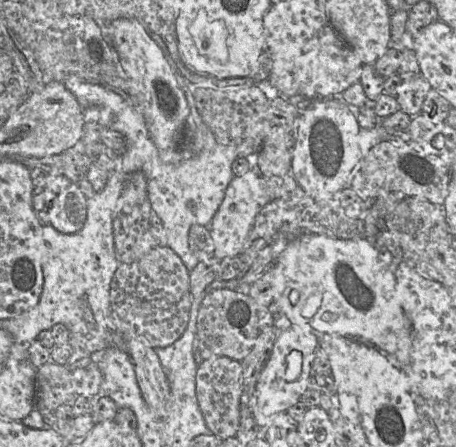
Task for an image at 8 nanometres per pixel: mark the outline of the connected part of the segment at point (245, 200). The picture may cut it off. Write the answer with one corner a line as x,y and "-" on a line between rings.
251,169
242,176
234,176
225,192
225,197
208,225
214,242
213,256
222,260
226,257
239,256
252,229
256,214
262,207
263,185
259,173

